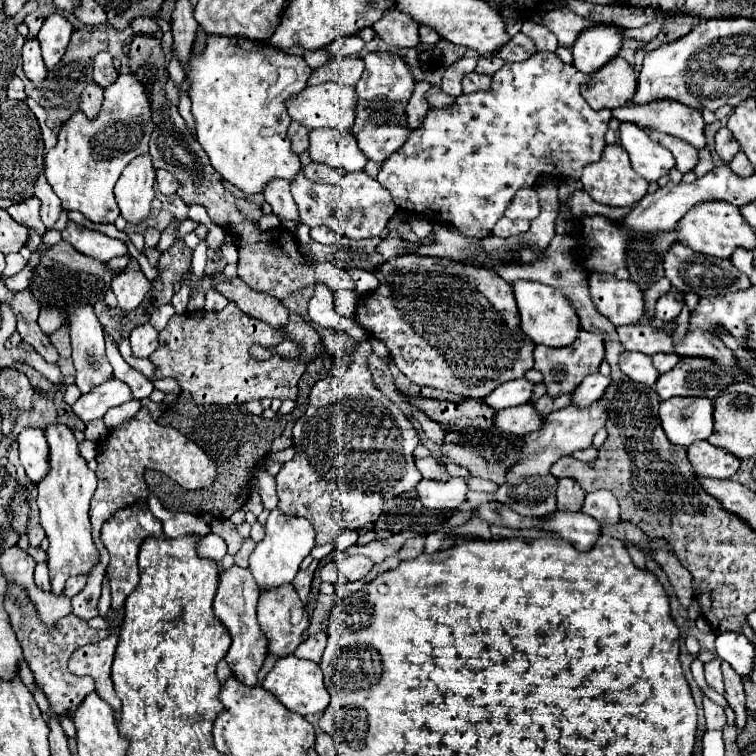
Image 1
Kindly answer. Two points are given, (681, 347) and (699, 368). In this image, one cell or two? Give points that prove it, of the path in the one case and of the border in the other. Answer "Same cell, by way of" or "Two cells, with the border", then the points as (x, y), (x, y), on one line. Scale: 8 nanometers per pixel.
Two cells, with the border (681, 358), (689, 356), (692, 356), (693, 358), (712, 358), (715, 359), (723, 368), (729, 370), (734, 369), (734, 356)

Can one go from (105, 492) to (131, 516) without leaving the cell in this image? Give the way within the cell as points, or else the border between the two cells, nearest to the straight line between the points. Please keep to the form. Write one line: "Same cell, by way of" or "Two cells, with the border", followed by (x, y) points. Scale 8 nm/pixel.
Two cells, with the border (107, 571), (110, 564), (110, 554), (108, 549), (104, 547), (102, 539), (100, 539), (104, 523), (120, 509), (125, 509), (139, 502), (147, 504)

